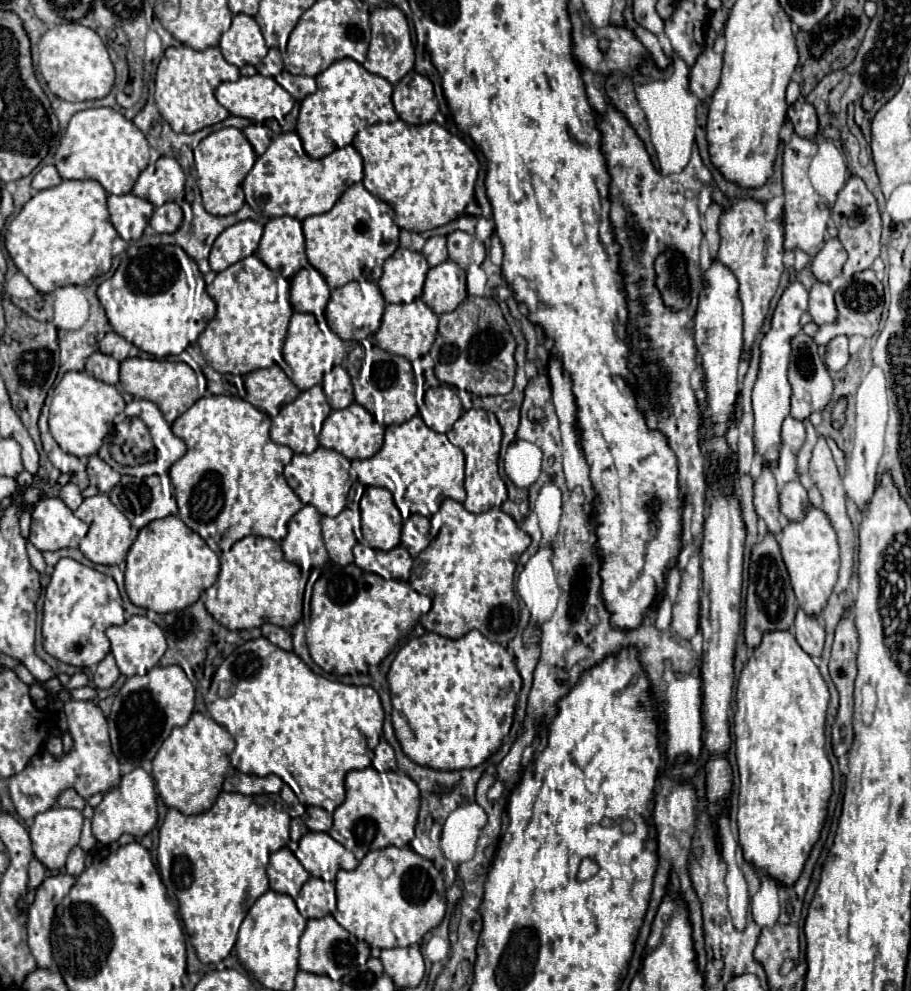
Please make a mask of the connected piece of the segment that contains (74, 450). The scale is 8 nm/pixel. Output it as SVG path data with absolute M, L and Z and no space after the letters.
M67 372L63 380L53 390L53 400L49 408L49 428L55 442L63 452L77 458L89 458L99 452L103 438L113 426L113 418L125 410L125 400L119 390L105 384L87 372Z

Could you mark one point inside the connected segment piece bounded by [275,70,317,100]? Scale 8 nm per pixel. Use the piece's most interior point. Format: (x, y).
(298, 86)

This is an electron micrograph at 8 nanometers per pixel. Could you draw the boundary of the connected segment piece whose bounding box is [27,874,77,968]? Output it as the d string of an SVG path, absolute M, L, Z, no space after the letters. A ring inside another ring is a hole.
M57 874L45 878L45 882L37 888L35 902L27 912L27 930L29 930L29 948L39 968L51 968L51 922L55 916L55 906L69 894L69 888L75 884L75 876Z

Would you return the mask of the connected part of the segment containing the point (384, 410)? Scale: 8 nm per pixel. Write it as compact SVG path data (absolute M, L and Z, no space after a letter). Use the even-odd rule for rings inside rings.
M373 342L357 344L345 362L345 368L351 376L353 388L355 388L355 402L363 404L373 418L377 418L383 426L391 424L403 424L409 418L417 414L417 404L415 404L415 376L411 362L405 360L403 356L389 354L381 350Z

